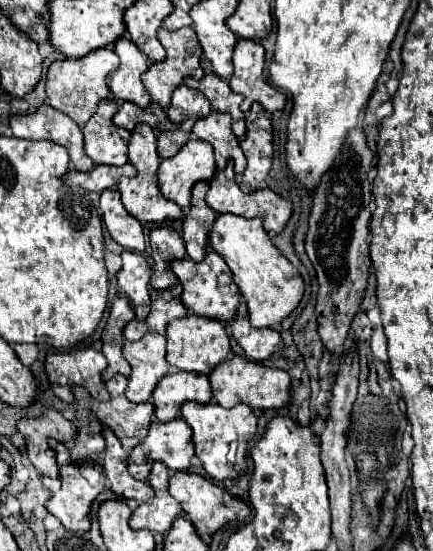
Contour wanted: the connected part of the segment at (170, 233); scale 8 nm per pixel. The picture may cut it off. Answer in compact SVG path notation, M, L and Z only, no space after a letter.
M155 226L149 232L149 244L151 244L151 258L153 258L153 280L151 286L155 290L171 288L175 278L169 274L169 262L177 258L185 258L185 244L177 230L171 226Z

